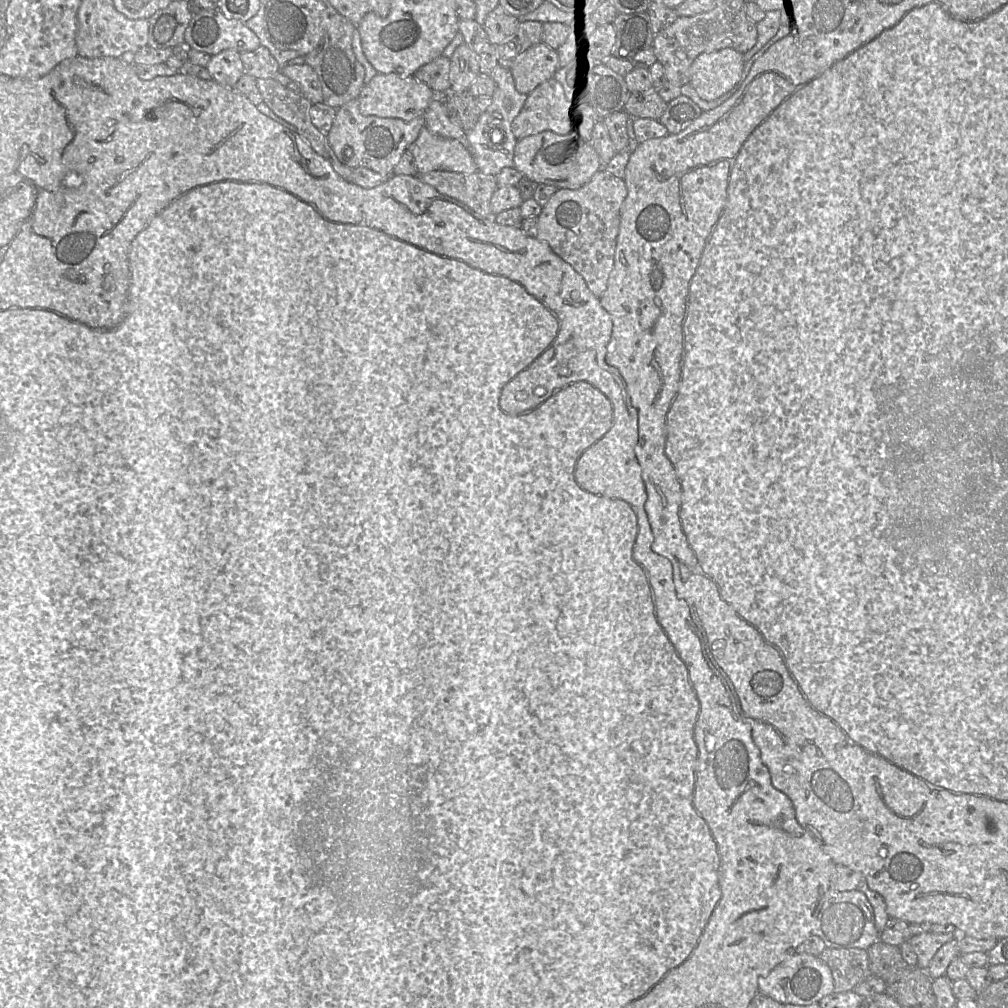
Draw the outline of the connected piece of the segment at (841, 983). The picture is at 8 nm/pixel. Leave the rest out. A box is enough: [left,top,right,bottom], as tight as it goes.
[820,947,872,992]

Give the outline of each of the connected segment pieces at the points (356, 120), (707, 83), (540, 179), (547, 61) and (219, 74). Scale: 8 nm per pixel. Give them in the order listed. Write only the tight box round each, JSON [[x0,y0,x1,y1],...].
[[327,99,425,176],[689,48,747,101],[513,131,602,189],[509,42,558,95],[206,49,244,87]]

